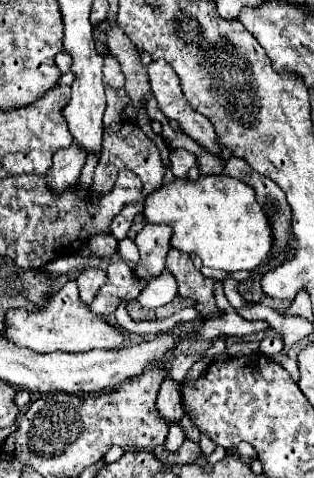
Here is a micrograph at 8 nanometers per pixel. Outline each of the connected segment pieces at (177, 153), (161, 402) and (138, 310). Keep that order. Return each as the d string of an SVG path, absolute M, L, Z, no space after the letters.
M173 149L169 155L171 161L171 171L175 177L187 177L187 171L193 167L195 153L189 153L185 149Z
M163 383L159 395L157 395L157 411L167 423L179 423L183 417L183 407L181 407L181 395L179 395L179 383Z
M129 301L127 303L127 311L133 317L133 321L145 321L145 319L149 319L149 309L143 309L139 305L139 301Z

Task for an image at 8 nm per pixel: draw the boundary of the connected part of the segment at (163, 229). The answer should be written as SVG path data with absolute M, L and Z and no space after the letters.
M149 223L145 225L137 237L135 237L135 245L139 249L141 255L141 263L137 265L137 273L143 279L151 279L155 275L159 275L165 267L165 257L167 251L171 249L171 227L167 225L155 225Z

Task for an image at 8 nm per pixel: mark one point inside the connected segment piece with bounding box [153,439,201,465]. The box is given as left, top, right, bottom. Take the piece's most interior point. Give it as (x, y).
(189, 451)

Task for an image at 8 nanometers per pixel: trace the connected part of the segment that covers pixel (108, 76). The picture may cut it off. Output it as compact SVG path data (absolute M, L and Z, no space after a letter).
M109 53L105 55L103 83L105 83L105 85L111 85L111 87L115 87L115 89L123 87L123 83L125 83L125 77L123 77L123 73L121 73L121 65L119 65L119 61L117 61L113 55L109 55Z

